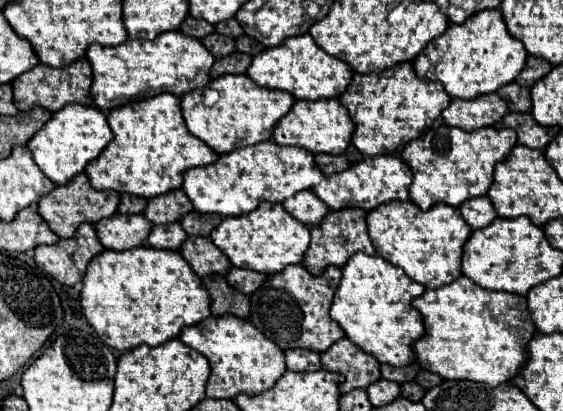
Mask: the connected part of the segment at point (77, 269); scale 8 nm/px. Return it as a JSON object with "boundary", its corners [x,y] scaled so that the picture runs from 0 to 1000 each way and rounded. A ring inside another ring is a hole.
{"boundary":[[[146,543],[128,582],[107,582],[103,596],[71,596],[60,635],[71,655],[92,669],[110,693],[135,693],[146,684],[156,640],[185,611],[185,596],[167,567],[167,547]]]}

